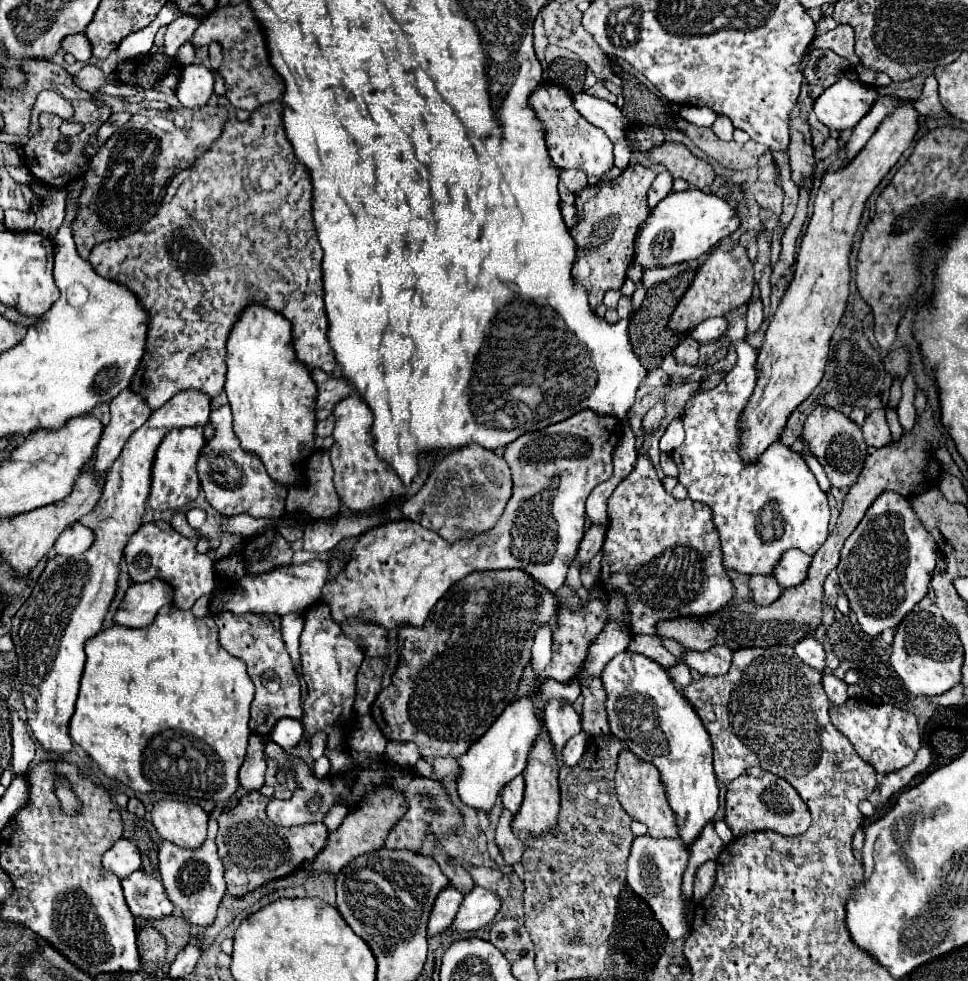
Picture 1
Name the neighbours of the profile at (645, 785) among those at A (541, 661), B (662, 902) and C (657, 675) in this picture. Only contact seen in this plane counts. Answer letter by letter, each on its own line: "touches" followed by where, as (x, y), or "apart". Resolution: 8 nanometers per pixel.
A: apart
B: touches (656, 837)
C: touches (663, 785)

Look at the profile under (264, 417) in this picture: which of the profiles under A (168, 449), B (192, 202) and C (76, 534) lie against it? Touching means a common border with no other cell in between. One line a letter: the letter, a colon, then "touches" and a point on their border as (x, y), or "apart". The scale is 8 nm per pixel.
A: apart
B: touches (272, 310)
C: apart

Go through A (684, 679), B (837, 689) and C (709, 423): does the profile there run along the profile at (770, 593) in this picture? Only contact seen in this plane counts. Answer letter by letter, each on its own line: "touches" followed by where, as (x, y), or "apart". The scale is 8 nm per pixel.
A: apart
B: apart
C: touches (760, 574)

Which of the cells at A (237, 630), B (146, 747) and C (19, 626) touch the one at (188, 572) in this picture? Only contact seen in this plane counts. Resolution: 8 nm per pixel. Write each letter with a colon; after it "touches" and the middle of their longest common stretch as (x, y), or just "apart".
A: apart
B: touches (180, 609)
C: touches (129, 540)

